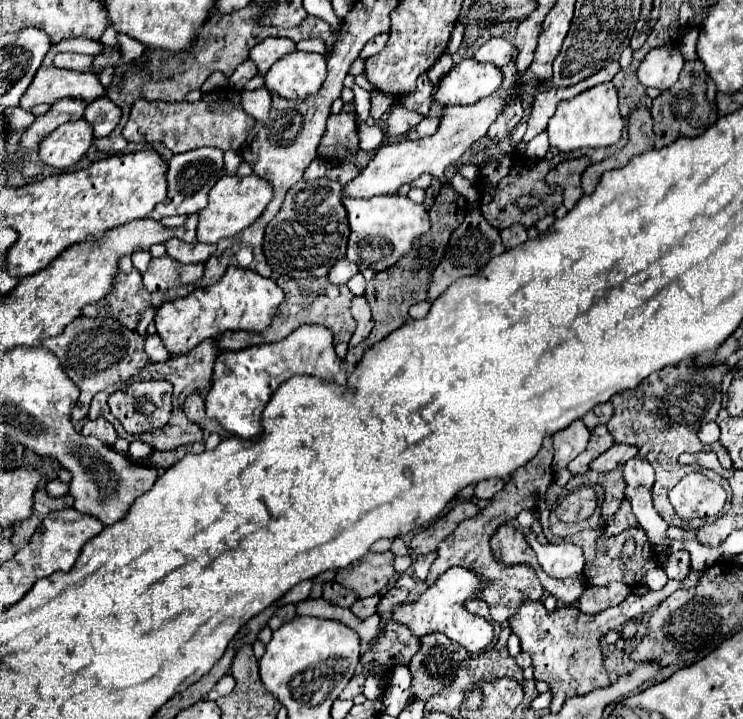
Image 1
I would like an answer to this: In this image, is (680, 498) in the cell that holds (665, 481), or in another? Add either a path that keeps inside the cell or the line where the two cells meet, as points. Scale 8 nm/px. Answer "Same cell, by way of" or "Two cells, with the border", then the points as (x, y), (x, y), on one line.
Two cells, with the border (682, 478), (669, 491), (668, 498), (672, 507), (686, 521), (693, 520), (694, 518), (707, 521)

